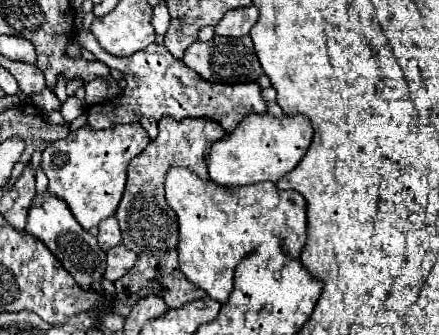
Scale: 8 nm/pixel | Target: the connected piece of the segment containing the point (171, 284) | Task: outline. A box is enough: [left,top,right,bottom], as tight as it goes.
[112,250,206,318]

